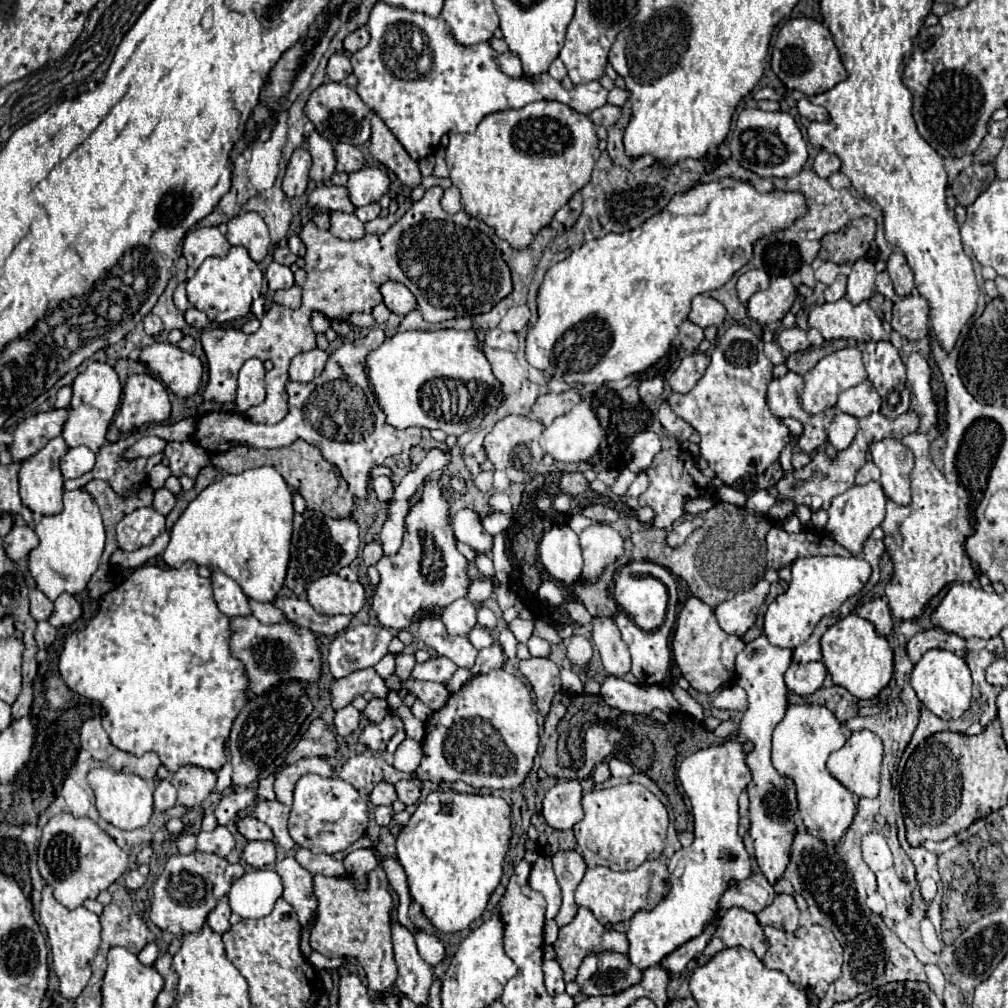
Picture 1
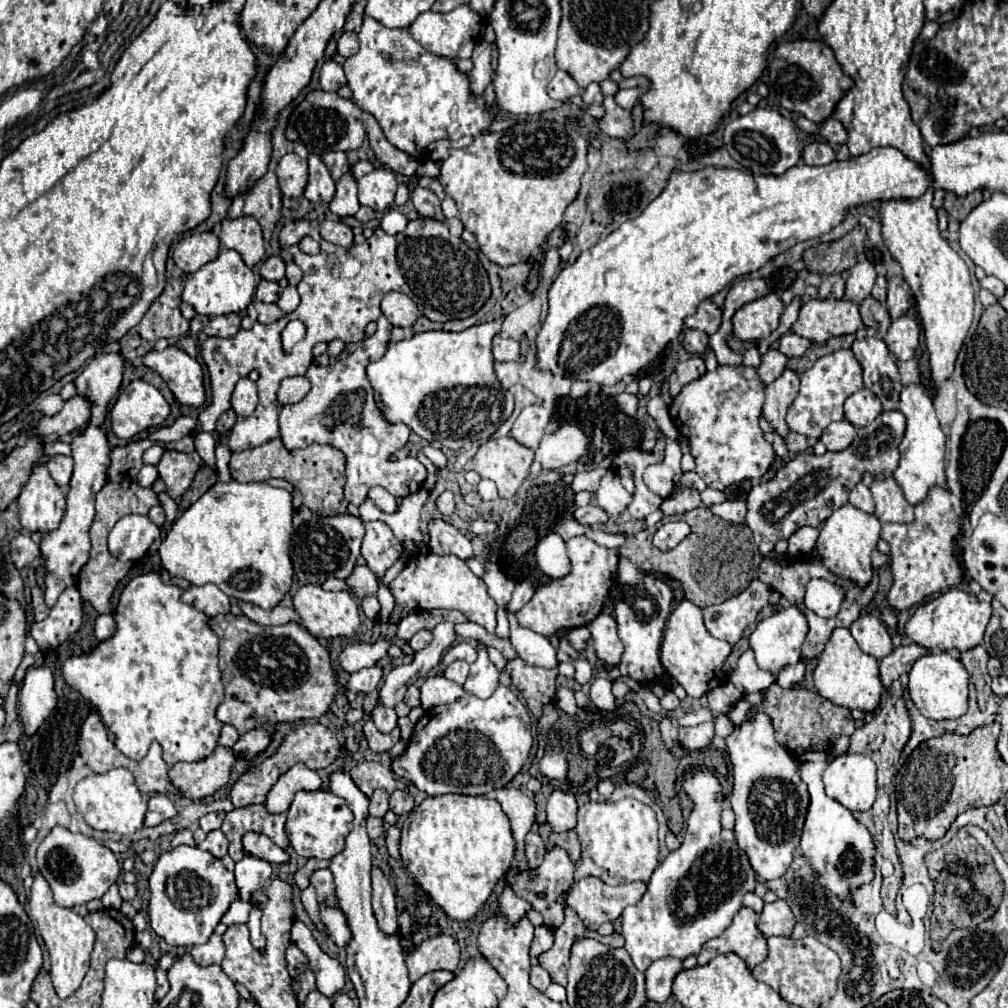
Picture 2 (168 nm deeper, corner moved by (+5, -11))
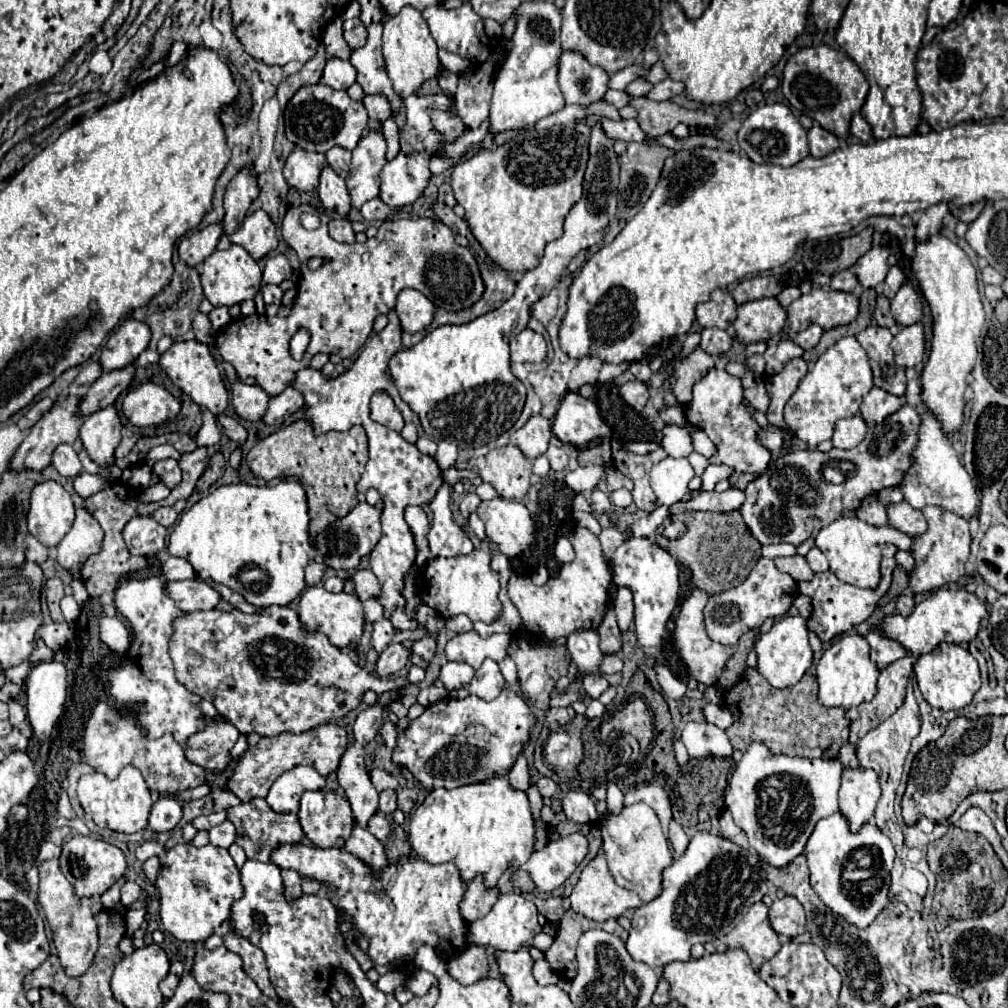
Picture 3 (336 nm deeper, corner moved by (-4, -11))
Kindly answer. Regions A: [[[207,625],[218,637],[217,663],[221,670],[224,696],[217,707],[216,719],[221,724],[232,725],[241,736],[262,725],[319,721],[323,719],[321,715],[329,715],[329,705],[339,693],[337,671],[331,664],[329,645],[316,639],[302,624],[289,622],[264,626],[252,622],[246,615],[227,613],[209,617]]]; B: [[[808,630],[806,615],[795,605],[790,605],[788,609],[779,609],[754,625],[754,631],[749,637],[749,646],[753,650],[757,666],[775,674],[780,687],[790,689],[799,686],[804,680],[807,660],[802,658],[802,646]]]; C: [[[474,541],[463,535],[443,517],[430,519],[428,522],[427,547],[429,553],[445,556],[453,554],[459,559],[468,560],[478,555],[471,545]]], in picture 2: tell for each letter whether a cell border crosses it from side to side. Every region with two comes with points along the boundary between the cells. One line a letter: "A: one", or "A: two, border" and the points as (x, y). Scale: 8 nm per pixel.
A: one
B: two, border (802, 659), (794, 665), (785, 666), (777, 676)
C: one

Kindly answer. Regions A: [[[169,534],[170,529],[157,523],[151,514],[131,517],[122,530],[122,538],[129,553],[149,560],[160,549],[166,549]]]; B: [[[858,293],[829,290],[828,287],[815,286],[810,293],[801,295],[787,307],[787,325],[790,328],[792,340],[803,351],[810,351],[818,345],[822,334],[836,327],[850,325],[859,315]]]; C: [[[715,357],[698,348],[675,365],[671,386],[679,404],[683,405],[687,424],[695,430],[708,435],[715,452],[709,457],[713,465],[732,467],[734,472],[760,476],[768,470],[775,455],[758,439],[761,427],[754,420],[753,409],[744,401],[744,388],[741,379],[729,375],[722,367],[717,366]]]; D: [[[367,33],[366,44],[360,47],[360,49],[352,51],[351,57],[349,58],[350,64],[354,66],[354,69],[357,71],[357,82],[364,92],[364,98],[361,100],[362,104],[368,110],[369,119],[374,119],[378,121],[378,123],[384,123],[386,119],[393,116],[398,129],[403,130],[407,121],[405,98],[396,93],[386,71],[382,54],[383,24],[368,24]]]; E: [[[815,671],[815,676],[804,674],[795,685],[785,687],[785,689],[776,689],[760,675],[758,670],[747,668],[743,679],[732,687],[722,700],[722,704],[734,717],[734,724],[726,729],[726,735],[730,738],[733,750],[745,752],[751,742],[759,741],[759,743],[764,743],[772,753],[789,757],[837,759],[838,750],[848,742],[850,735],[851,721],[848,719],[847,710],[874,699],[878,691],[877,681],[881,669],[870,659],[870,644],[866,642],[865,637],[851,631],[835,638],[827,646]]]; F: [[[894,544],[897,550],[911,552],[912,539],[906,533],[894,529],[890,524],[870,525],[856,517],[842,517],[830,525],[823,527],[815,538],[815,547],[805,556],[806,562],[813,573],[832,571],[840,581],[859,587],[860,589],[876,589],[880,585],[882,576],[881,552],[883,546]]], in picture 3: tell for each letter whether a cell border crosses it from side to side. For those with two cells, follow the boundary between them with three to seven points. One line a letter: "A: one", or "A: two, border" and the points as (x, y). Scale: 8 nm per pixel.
A: one
B: two, border (825, 331), (820, 326), (812, 323), (806, 328), (793, 333)
C: two, border (716, 366), (712, 367), (692, 386), (691, 398), (683, 406)
D: two, border (364, 96), (380, 94), (387, 101), (392, 115)
E: two, border (815, 675), (818, 686), (817, 698), (819, 701), (825, 706), (847, 709)
F: two, border (815, 547), (817, 546), (823, 552), (829, 569)

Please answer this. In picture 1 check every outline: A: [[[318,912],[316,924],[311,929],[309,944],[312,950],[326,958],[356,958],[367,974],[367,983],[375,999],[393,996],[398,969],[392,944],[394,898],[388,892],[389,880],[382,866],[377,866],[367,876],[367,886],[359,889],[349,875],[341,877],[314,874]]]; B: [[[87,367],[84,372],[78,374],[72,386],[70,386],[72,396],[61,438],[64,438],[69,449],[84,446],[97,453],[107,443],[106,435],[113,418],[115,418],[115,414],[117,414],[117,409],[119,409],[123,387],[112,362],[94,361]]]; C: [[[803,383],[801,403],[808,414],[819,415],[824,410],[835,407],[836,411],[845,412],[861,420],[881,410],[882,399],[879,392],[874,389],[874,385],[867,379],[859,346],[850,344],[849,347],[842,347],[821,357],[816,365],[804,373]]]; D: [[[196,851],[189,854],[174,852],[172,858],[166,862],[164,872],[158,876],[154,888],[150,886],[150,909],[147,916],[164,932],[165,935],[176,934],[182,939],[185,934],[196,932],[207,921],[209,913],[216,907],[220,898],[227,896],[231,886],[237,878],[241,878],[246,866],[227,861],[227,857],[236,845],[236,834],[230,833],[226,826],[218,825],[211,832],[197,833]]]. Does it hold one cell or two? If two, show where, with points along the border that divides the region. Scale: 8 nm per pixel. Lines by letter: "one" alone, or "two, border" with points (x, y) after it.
A: one
B: one
C: two, border (866, 380), (844, 389), (836, 397), (835, 406)
D: two, border (196, 851), (215, 853), (221, 857), (226, 857)

